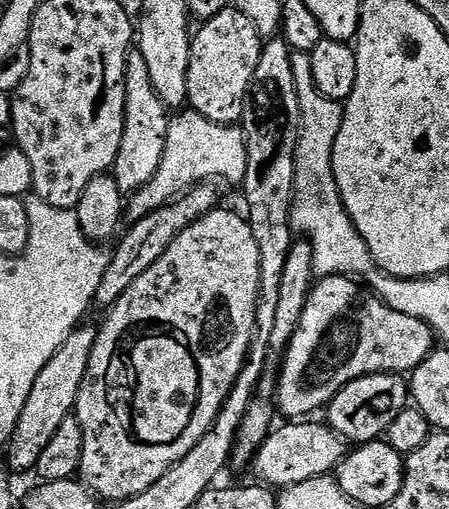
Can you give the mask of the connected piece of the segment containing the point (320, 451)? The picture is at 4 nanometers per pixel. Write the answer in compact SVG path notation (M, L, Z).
M289 421L286 427L278 426L270 430L269 436L257 450L255 468L262 484L273 489L294 487L303 481L317 479L321 475L329 475L336 464L343 458L343 440L336 435L324 422L309 423L313 421Z

